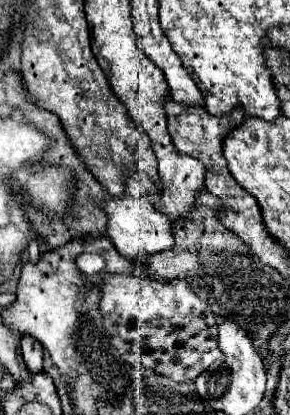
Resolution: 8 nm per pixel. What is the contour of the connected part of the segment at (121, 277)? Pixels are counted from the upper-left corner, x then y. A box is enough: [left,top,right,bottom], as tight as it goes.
[100,274,222,382]

